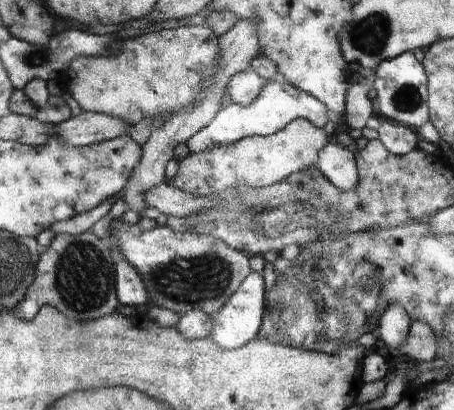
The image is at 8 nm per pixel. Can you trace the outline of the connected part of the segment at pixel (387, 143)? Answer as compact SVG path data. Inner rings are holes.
M384 121L378 127L379 140L390 153L396 156L407 155L417 148L416 131L398 123Z

